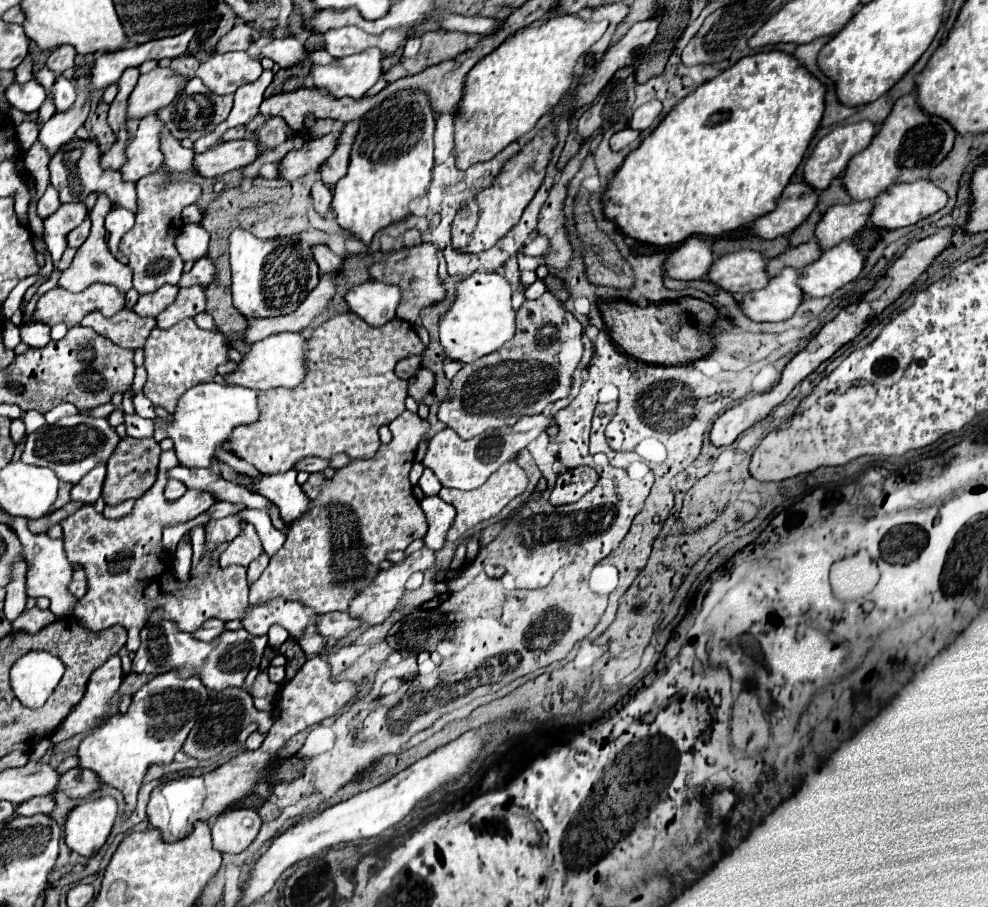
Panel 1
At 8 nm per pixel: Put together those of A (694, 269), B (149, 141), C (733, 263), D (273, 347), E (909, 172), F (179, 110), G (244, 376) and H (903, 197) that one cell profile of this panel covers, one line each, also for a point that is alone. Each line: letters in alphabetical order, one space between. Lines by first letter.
A
B
C
D G
E
F
H

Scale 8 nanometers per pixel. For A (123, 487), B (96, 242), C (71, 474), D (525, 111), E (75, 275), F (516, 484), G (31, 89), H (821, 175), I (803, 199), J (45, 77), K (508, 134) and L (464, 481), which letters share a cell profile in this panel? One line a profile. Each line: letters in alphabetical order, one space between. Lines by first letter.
A
B E
C
D K
F
G
H
I
J
L

